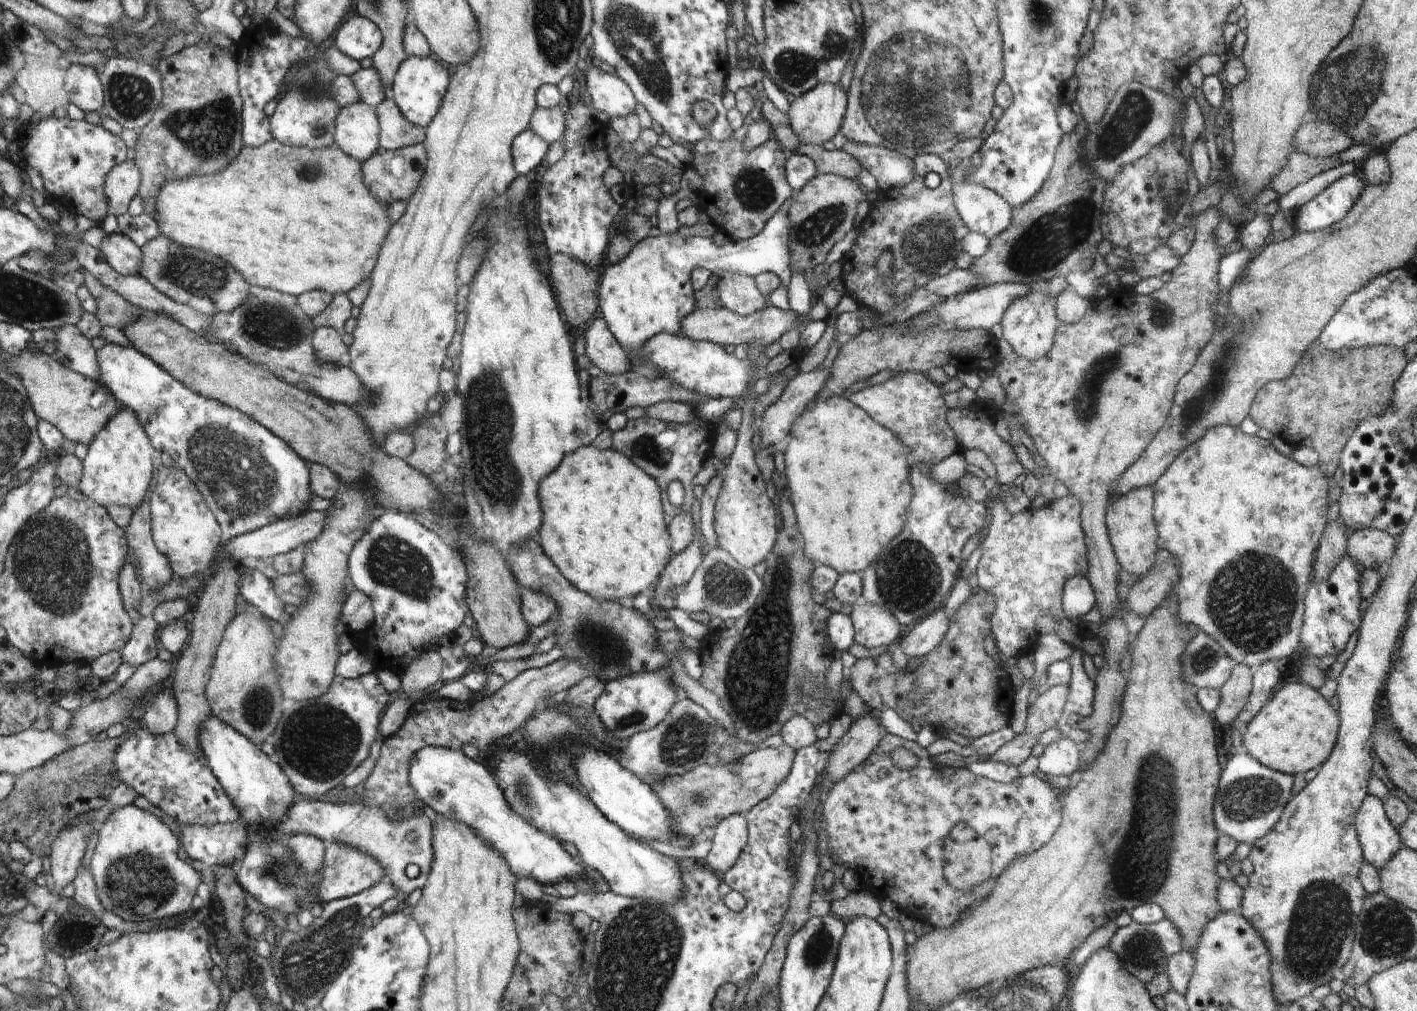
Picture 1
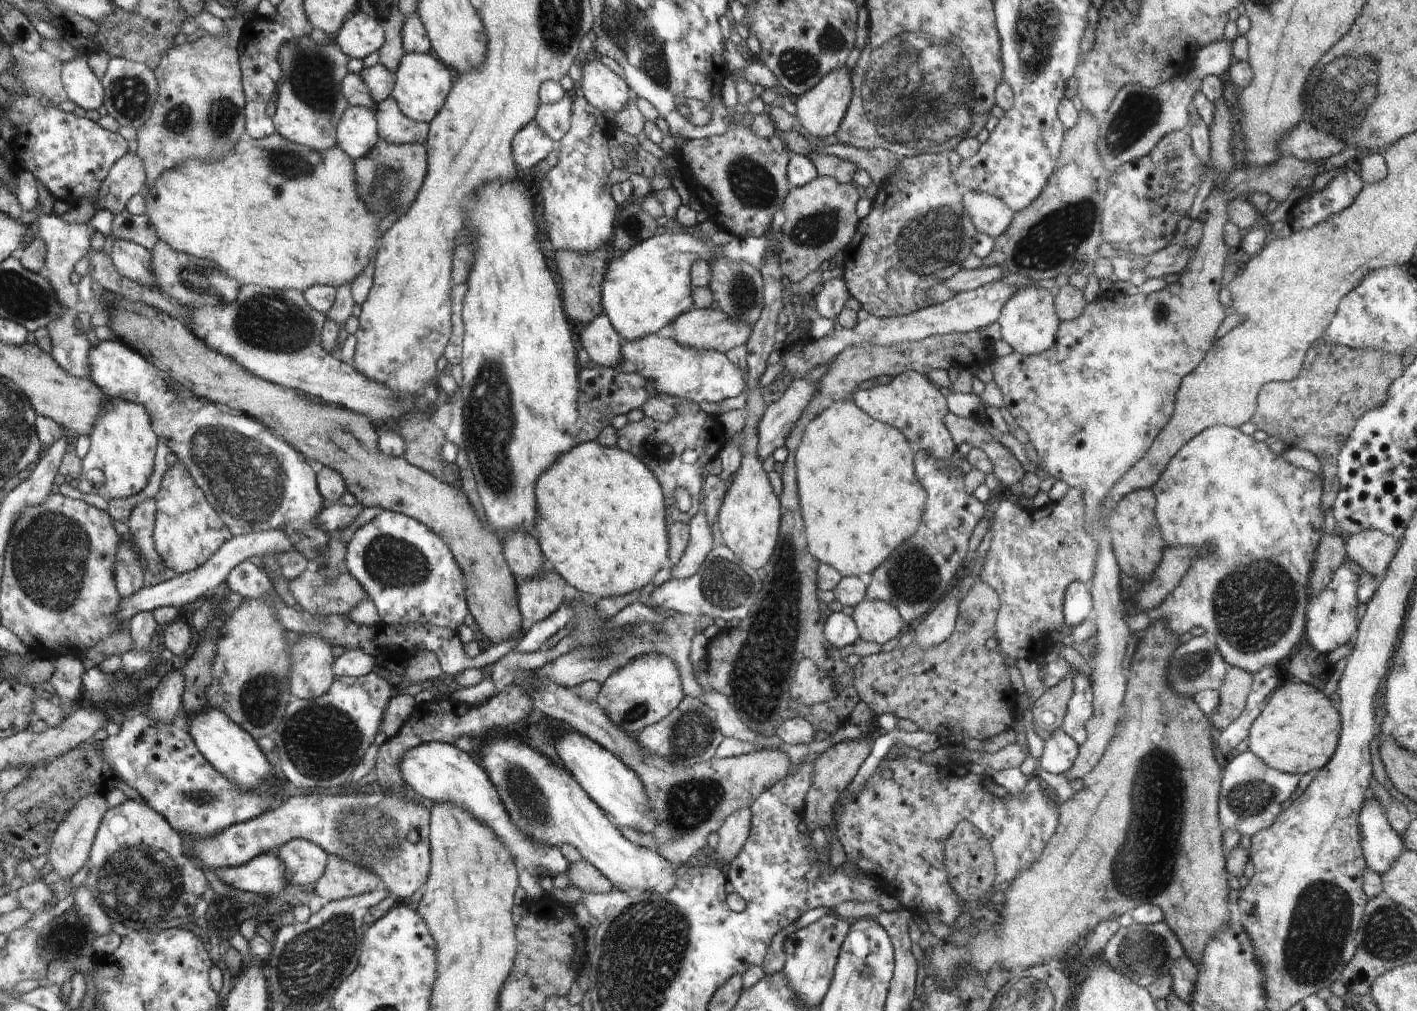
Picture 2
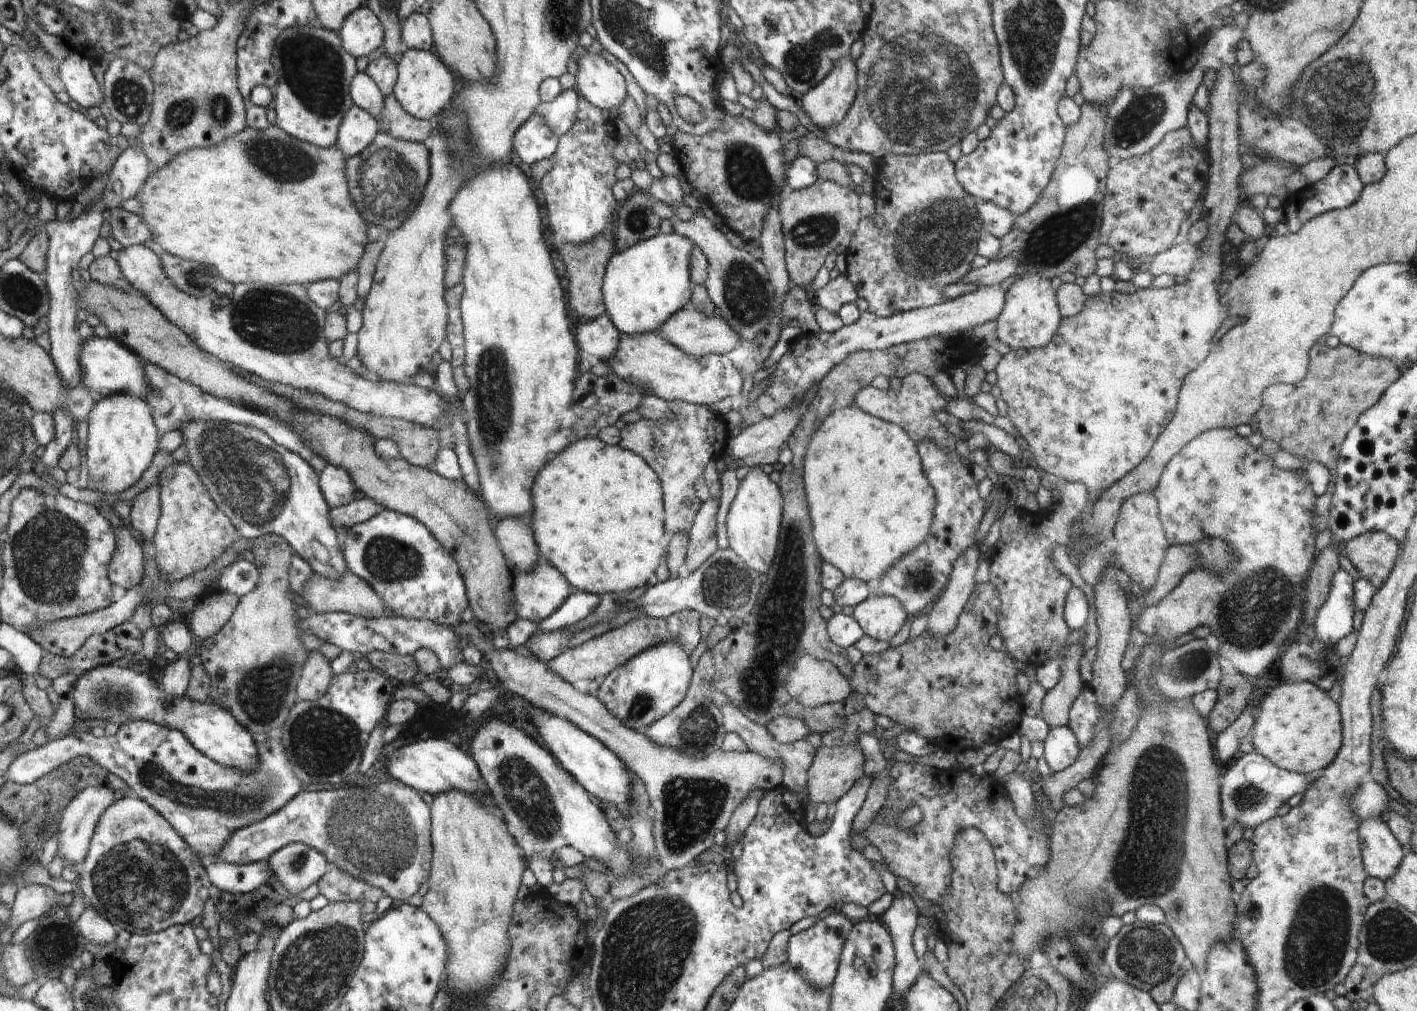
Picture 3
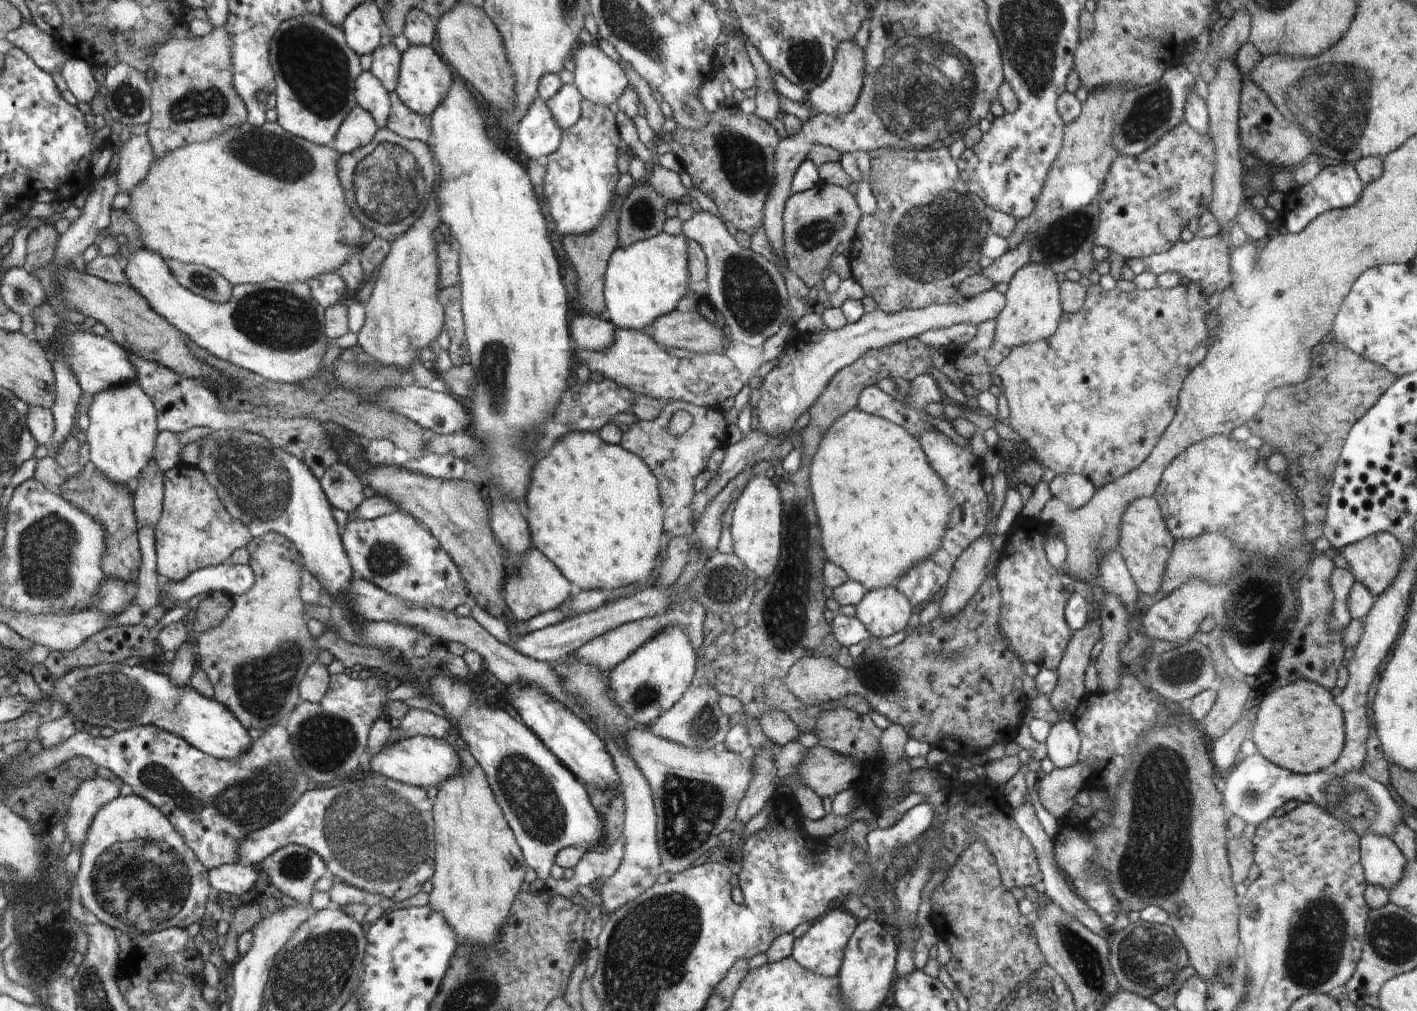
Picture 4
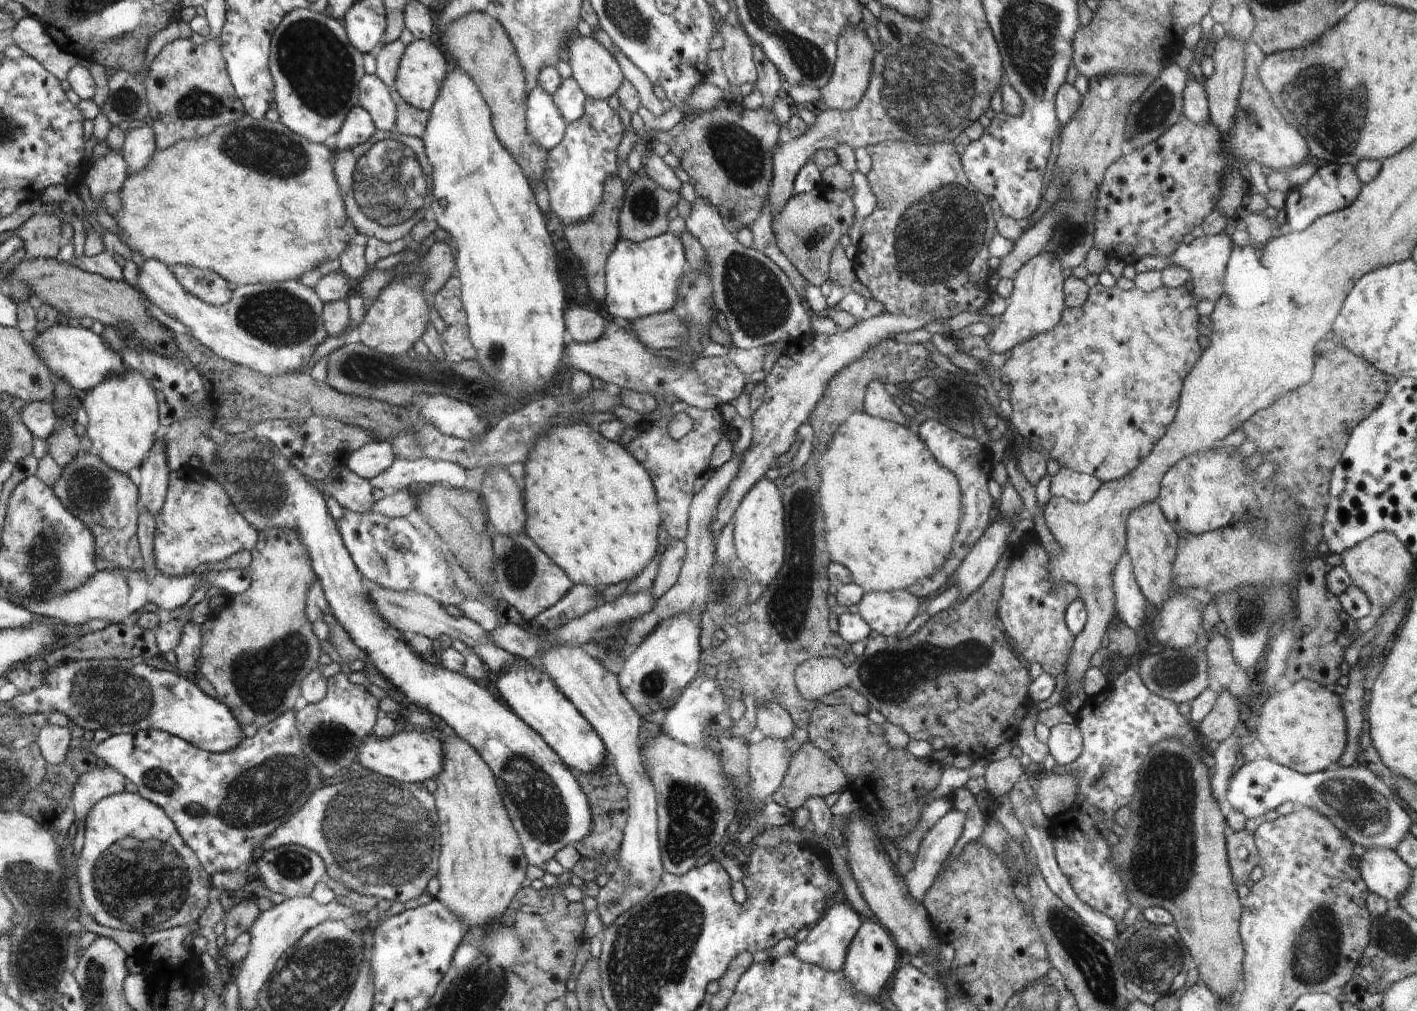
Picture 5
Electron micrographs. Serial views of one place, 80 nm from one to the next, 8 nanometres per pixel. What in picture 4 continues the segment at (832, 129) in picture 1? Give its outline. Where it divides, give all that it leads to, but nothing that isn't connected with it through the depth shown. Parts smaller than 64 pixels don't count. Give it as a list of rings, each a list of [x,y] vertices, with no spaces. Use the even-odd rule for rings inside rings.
[[[853,40],[840,44],[836,53],[830,76],[822,85],[818,85],[808,93],[806,104],[813,112],[822,114],[823,118],[841,118],[855,108],[863,92],[865,76],[865,52]]]

